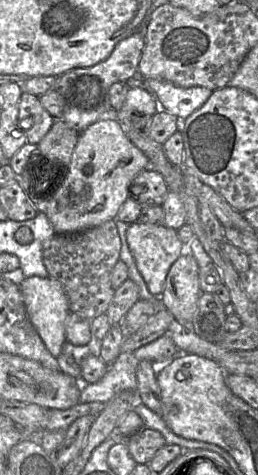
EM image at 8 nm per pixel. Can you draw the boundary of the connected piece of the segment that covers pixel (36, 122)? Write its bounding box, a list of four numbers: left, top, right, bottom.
[18,92,55,144]

